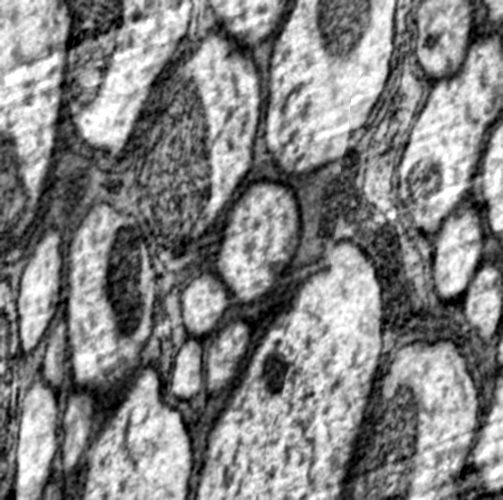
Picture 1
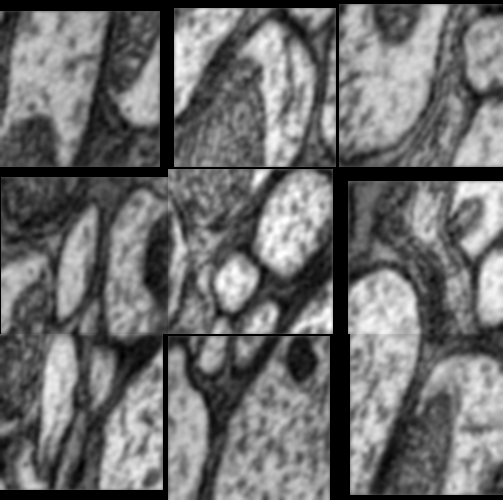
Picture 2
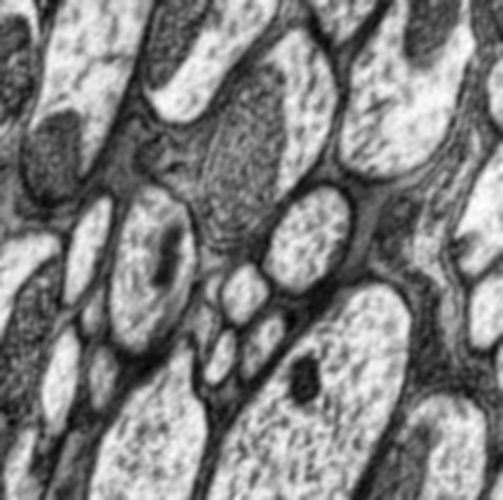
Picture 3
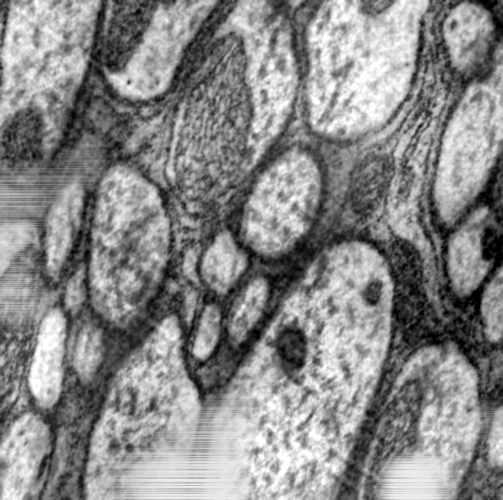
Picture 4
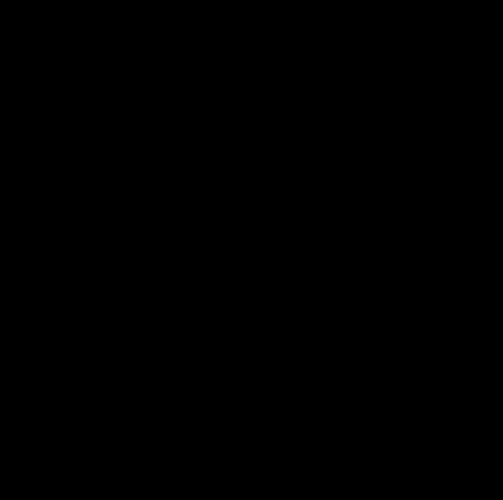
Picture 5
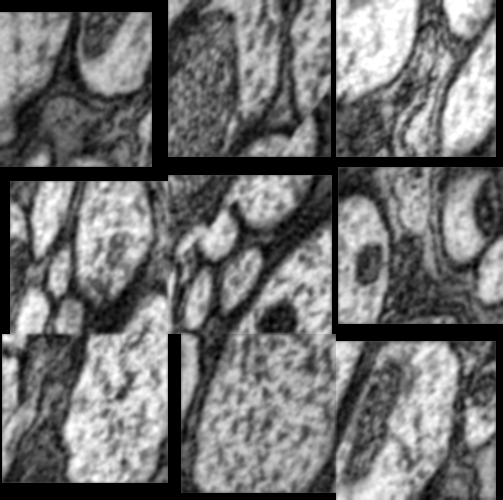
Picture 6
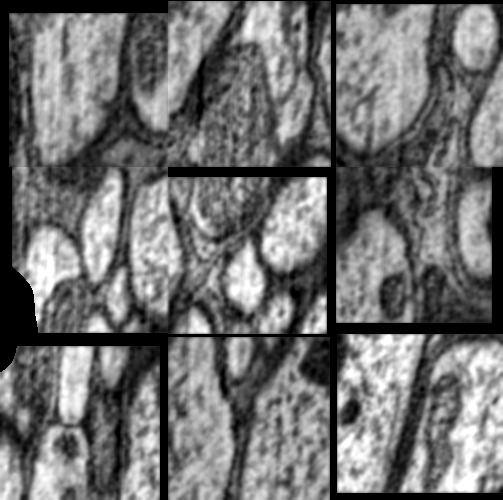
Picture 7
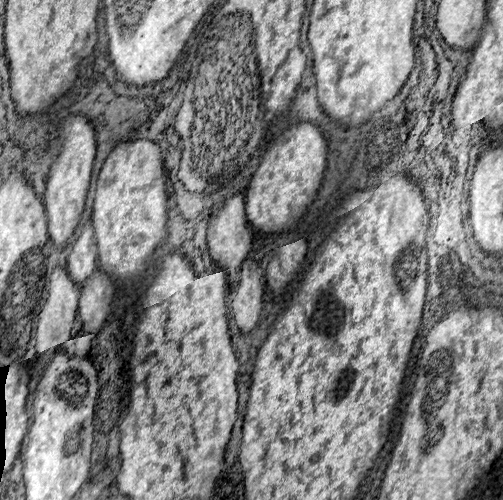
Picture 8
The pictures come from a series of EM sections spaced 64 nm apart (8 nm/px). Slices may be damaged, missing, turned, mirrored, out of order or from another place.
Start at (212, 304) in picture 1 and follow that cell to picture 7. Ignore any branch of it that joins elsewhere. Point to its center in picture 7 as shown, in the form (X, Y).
(245, 281)

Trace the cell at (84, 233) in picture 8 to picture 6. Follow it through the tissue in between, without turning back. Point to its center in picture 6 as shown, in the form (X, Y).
(60, 275)

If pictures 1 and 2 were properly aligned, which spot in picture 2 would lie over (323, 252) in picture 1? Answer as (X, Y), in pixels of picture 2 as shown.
(375, 255)

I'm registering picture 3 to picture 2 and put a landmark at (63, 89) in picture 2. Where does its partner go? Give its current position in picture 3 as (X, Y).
(100, 82)

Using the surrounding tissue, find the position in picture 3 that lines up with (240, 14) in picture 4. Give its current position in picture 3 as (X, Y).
(283, 41)

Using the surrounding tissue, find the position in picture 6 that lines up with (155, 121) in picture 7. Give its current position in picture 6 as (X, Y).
(96, 79)

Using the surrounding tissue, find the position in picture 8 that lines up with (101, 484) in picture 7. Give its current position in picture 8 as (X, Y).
(107, 425)

